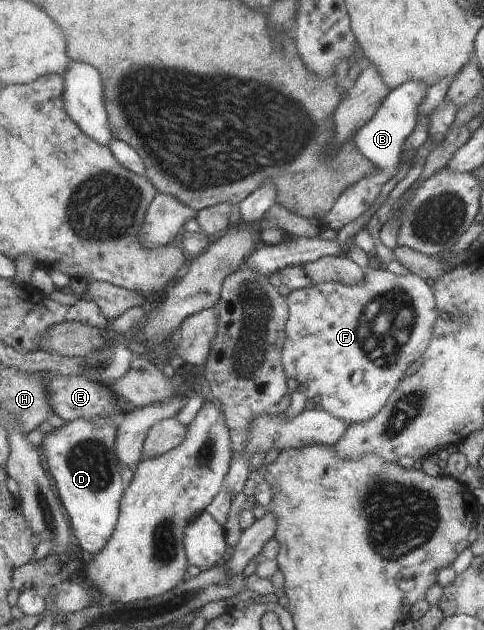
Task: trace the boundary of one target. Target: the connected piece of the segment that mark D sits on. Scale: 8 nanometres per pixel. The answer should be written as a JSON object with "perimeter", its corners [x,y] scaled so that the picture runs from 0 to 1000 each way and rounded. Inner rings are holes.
{"perimeter":[[[215,662],[200,670],[178,665],[138,668],[105,687],[91,690],[85,708],[95,716],[95,738],[112,754],[122,789],[145,817],[155,852],[174,878],[200,881],[223,865],[248,824],[252,735],[240,725],[244,679]]]}

